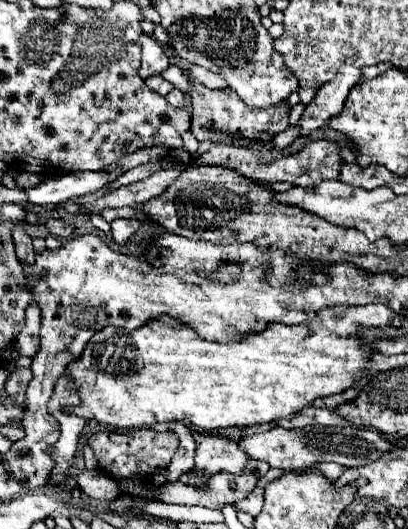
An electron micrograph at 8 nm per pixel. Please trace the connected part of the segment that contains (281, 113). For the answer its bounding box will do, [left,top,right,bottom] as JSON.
[188,79,290,141]

